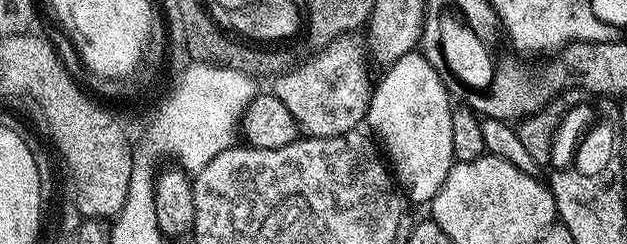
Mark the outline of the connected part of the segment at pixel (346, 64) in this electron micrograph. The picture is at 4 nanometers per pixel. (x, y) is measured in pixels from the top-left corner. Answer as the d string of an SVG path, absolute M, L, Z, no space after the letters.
M351 32L342 34L338 38L333 38L327 44L325 50L320 50L309 62L297 65L285 74L279 75L271 83L271 93L275 94L286 108L290 108L290 116L294 116L301 129L313 138L333 138L342 136L346 132L357 129L367 119L368 105L372 99L374 89L374 74L368 71L368 56L370 50L366 45L365 39L359 33Z

